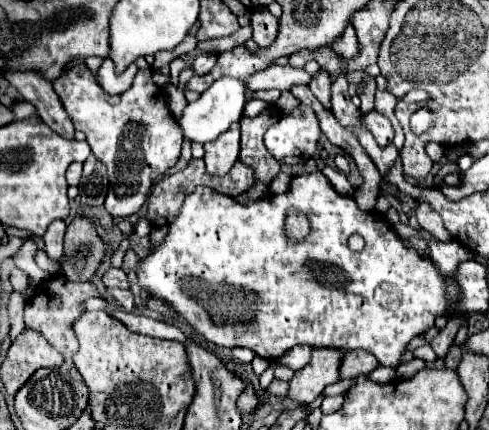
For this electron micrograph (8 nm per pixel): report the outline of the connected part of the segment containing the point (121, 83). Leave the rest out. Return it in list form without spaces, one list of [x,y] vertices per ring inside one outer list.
[[[107,58],[103,62],[103,66],[97,70],[97,80],[101,82],[105,92],[109,92],[109,94],[123,94],[125,90],[131,88],[135,74],[137,74],[137,66],[135,64],[131,64],[123,74],[117,74],[115,68],[113,68],[113,62]]]

